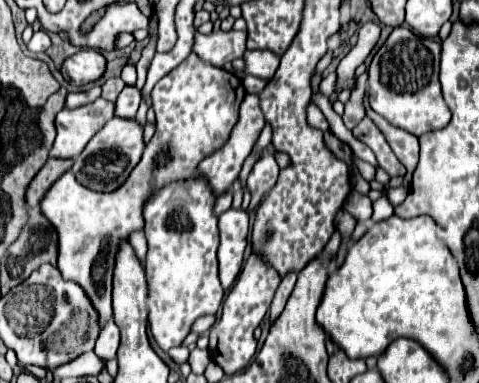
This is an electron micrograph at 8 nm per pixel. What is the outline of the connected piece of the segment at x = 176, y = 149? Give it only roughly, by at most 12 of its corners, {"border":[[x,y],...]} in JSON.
{"border":[[191,52],[151,90],[157,132],[117,190],[69,170],[41,200],[57,268],[111,318],[145,202],[229,140],[241,78]]}

